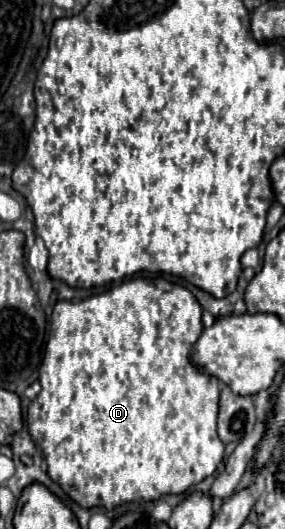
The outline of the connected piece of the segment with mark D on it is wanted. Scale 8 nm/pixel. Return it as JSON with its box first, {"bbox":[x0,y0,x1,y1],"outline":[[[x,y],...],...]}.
{"bbox":[27,278,225,510],"outline":[[[133,278],[123,282],[121,286],[115,286],[103,294],[89,296],[77,304],[73,302],[57,302],[51,316],[51,338],[45,348],[45,358],[39,368],[39,382],[41,392],[29,406],[27,414],[27,426],[33,442],[43,450],[45,462],[49,466],[47,474],[49,478],[63,488],[65,494],[73,502],[77,502],[81,508],[105,508],[113,510],[121,504],[129,502],[153,502],[167,494],[183,494],[189,488],[193,488],[197,482],[211,476],[219,462],[223,460],[225,444],[217,436],[217,408],[219,408],[219,380],[213,376],[203,374],[193,366],[189,360],[191,348],[197,342],[199,334],[203,332],[201,322],[201,306],[195,300],[195,296],[173,282],[167,282],[163,278]]]}

